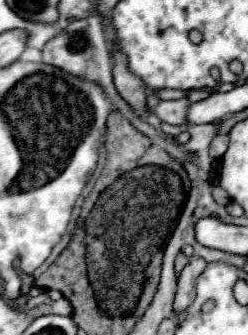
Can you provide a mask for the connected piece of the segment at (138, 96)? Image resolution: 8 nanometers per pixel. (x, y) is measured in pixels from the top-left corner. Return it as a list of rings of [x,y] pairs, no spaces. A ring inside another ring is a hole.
[[[113,48],[113,80],[115,80],[115,88],[121,94],[123,100],[127,100],[131,104],[131,108],[135,108],[137,112],[143,112],[145,108],[145,84],[133,76],[127,68],[127,60],[125,56]]]

